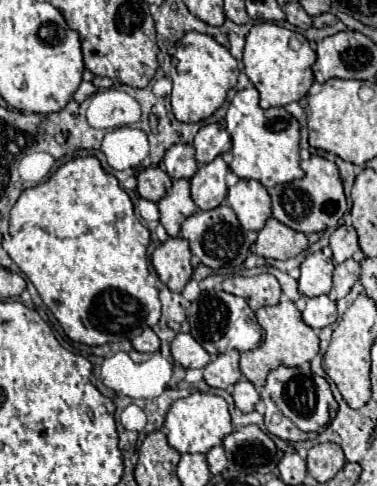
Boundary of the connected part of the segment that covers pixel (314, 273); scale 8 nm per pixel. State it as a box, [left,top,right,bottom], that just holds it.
[298,252,334,296]

